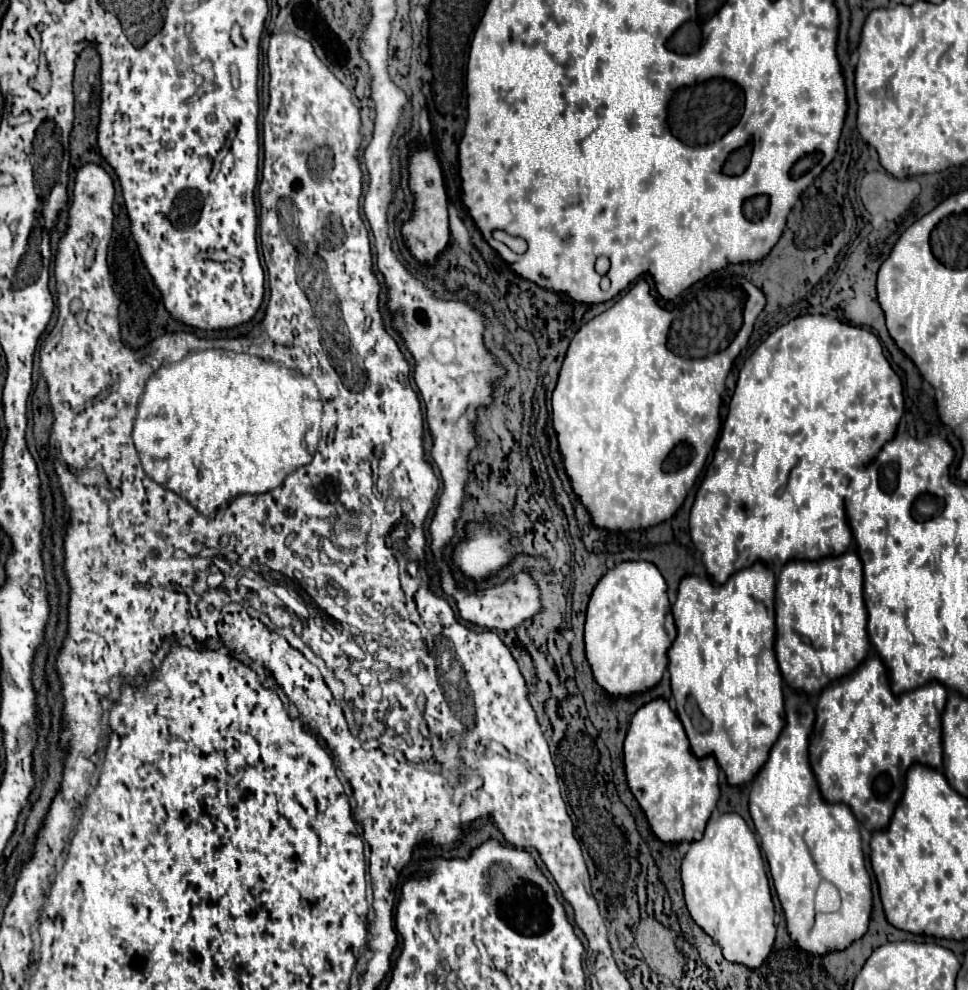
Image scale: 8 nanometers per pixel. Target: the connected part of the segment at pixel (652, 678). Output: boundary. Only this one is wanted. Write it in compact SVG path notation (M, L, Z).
M621 563L607 571L593 589L585 621L585 655L593 679L607 695L631 697L653 689L669 665L667 651L675 635L667 585L653 563Z

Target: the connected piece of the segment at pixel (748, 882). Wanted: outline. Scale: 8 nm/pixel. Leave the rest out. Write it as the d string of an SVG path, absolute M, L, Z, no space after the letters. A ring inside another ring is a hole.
M735 813L711 819L703 839L689 845L681 865L681 881L691 919L721 947L723 957L757 971L773 951L775 907L759 843L747 823Z

